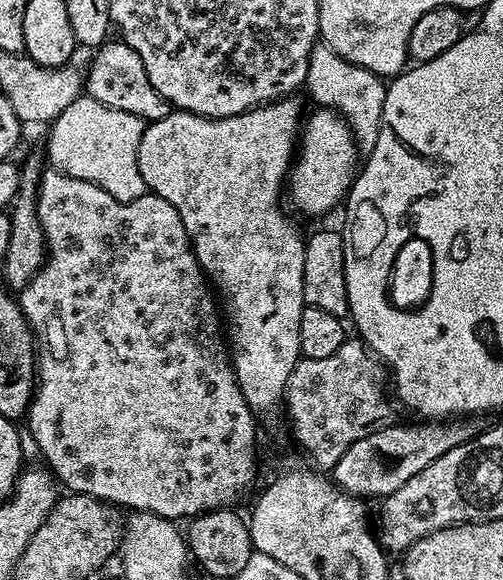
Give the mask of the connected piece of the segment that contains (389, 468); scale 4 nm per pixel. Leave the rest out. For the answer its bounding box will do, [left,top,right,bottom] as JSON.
[332,420,480,500]

